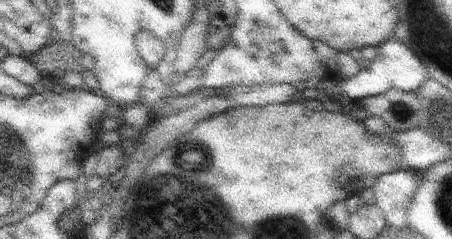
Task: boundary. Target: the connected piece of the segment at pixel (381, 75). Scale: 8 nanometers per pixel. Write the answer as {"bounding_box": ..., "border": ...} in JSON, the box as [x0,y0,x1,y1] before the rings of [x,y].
{"bounding_box":[345,38,430,104],"border":[[[392,38],[379,46],[377,57],[370,65],[370,68],[361,70],[355,76],[345,79],[345,91],[347,96],[356,104],[366,97],[385,93],[390,87],[417,93],[430,78],[428,69],[423,65],[419,56],[412,49],[409,49],[406,44],[400,42],[400,39]]]}

